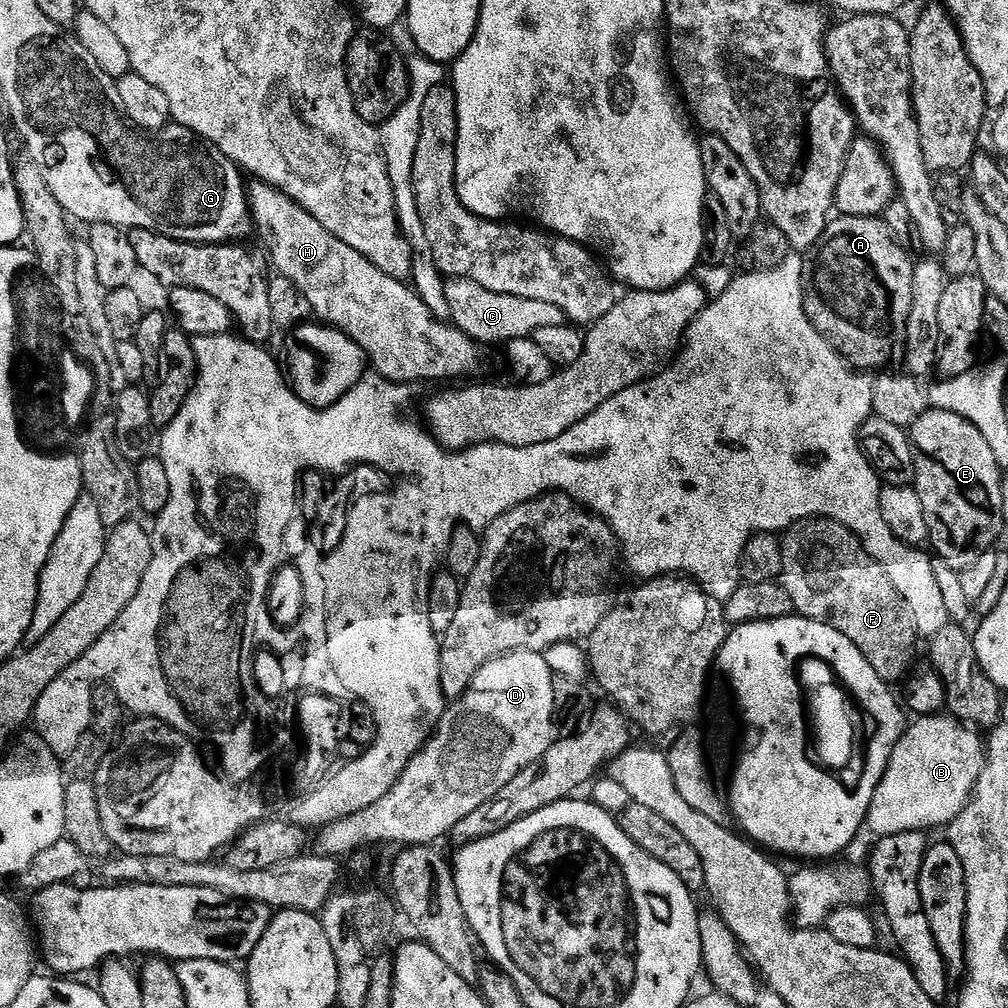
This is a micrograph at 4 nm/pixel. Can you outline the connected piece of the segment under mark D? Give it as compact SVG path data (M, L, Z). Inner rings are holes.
M508 652L505 656L496 656L490 662L486 662L486 666L482 666L482 670L478 670L478 674L473 678L471 684L468 685L467 692L460 699L451 701L445 707L444 717L436 724L432 735L428 737L427 742L420 749L420 753L408 763L406 770L389 787L392 789L389 792L382 793L373 804L365 803L357 810L356 814L350 814L349 817L342 818L340 821L330 822L315 833L315 855L333 858L341 858L340 856L348 855L348 857L351 857L353 854L356 854L351 854L351 852L356 852L359 848L368 848L371 844L396 844L395 846L426 844L432 846L440 842L436 840L442 839L443 836L447 837L451 833L452 828L458 826L458 822L462 822L462 818L466 818L466 814L474 814L474 810L478 810L478 806L490 802L494 798L494 794L498 794L498 790L502 790L502 786L506 786L506 782L510 782L510 778L514 778L514 774L526 770L526 766L538 762L546 754L546 750L550 750L550 746L558 736L556 711L554 710L554 682L552 678L553 674L550 666L546 666L543 655L539 652Z

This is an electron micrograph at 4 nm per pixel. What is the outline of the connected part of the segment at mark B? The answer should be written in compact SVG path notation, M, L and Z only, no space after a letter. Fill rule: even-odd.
M951 714L922 716L913 721L913 724L911 721L905 727L898 746L894 746L894 754L886 766L886 774L882 774L882 782L878 782L878 790L874 790L874 798L870 802L866 828L876 838L903 832L924 832L928 828L943 829L954 818L958 818L958 814L962 814L962 810L972 799L972 793L975 792L976 783L984 769L986 744L975 727L957 720Z

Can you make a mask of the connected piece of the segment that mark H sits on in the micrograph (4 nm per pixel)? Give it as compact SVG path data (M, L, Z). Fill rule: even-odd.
M259 182L249 183L246 189L252 223L272 255L275 271L290 278L290 282L302 290L306 302L310 302L312 307L312 316L317 321L344 332L357 344L375 375L392 380L395 384L412 386L415 380L456 380L459 376L476 376L483 370L485 349L482 345L451 323L432 315L415 288L403 280L382 274L382 270L358 254L358 250L346 246L346 242L327 232L318 218L302 210L302 206L298 206L284 192Z

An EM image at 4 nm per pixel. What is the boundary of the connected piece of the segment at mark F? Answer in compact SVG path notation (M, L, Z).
M817 516L800 520L787 529L783 533L780 549L782 566L778 583L790 594L795 615L804 616L807 620L817 620L826 626L834 626L838 634L846 634L846 638L850 638L850 642L854 642L854 646L862 650L866 662L874 666L874 674L878 674L878 678L889 682L900 679L903 681L909 675L913 667L912 659L916 656L916 640L918 641L916 623L902 594L894 590L894 582L890 582L890 574L882 570L876 557L866 551L860 539L836 520Z

